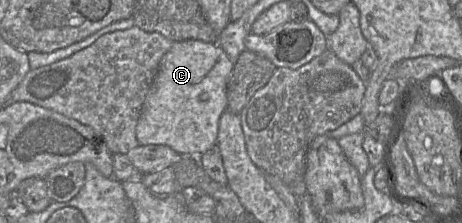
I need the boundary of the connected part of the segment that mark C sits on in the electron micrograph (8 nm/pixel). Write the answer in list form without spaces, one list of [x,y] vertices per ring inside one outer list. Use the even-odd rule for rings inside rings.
[[[195,39],[173,42],[162,57],[145,97],[136,126],[139,145],[166,145],[182,156],[200,156],[217,143],[219,119],[227,110],[227,88],[233,63],[216,43]]]

